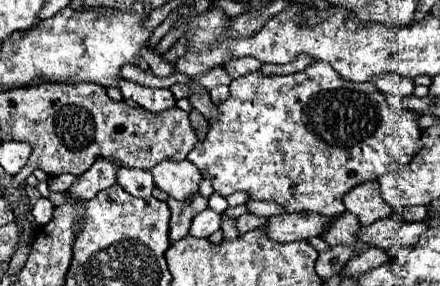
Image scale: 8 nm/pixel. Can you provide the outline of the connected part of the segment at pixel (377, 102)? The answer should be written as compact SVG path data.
M316 62L306 66L306 70L296 72L296 74L288 74L288 76L262 76L260 72L252 72L246 76L236 78L230 84L230 98L226 102L214 104L216 110L216 120L208 122L208 136L204 142L200 142L190 154L188 160L192 164L198 166L200 174L204 178L208 178L212 182L212 188L216 194L220 196L230 196L234 192L246 192L250 196L250 200L272 200L278 206L282 206L284 212L318 212L322 216L338 216L344 212L344 204L342 204L342 196L352 190L354 186L362 184L362 182L370 182L370 180L378 180L382 174L386 172L396 172L398 168L404 168L414 156L416 152L422 148L420 142L420 134L422 128L418 126L418 118L414 116L414 112L394 112L394 108L390 108L386 104L384 94L372 84L372 82L350 82L350 80L342 80L326 62Z

